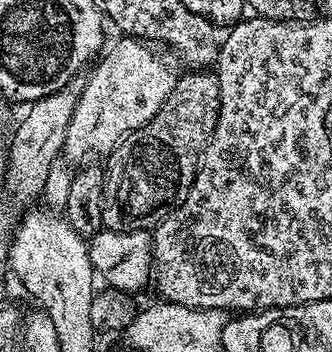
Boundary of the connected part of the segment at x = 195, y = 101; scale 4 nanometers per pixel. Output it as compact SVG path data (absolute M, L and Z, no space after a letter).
M188 70L177 79L170 98L138 130L125 136L106 157L102 218L109 232L155 229L192 188L196 169L220 113L220 84L208 70Z

